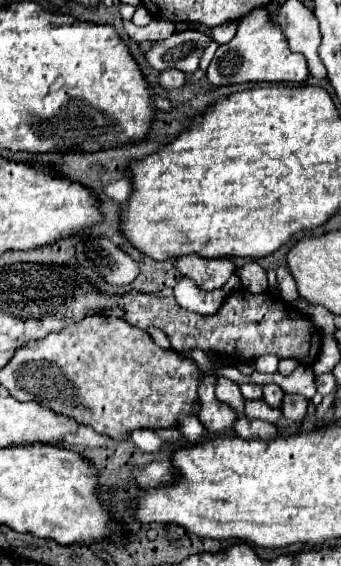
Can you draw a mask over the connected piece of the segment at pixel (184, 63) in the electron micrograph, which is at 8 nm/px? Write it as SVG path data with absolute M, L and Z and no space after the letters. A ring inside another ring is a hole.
M186 30L182 34L172 34L166 40L154 42L154 46L144 52L144 56L152 70L176 68L192 74L198 70L200 54L210 40L212 36L202 30Z

